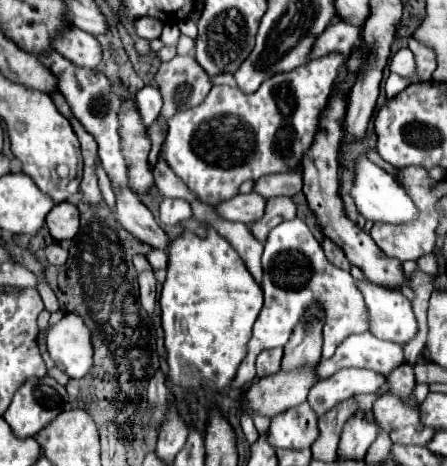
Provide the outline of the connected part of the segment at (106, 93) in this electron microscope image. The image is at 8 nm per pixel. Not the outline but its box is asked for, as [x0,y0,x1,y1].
[38,53,128,187]

